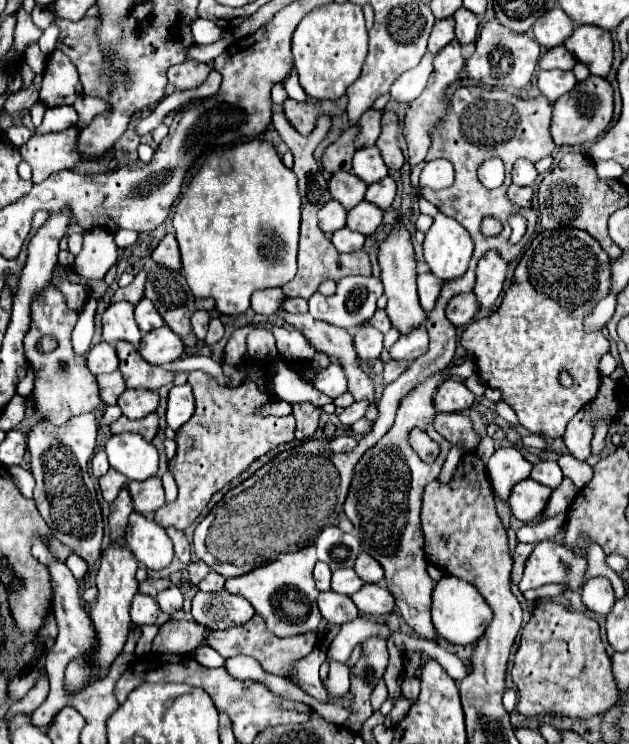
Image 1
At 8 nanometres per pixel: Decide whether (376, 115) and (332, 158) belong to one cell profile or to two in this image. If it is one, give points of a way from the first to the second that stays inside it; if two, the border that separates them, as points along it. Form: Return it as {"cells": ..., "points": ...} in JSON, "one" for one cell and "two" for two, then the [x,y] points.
{"cells":"two","points":[[358,125],[359,127],[361,127],[361,132],[357,136],[357,139],[355,140],[355,147],[358,150]]}

